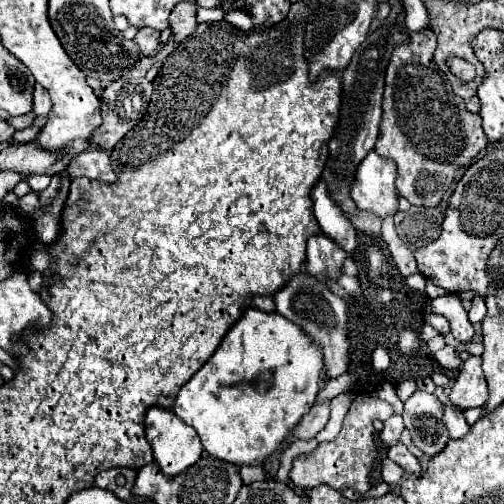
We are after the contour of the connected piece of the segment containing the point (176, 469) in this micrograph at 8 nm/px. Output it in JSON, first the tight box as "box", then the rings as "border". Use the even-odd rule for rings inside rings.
{"box":[145,406,203,476],"border":[[[151,406],[145,414],[145,436],[153,448],[155,462],[159,464],[159,468],[163,470],[165,476],[177,476],[179,472],[187,470],[201,458],[203,446],[201,446],[199,434],[191,426],[187,426],[183,420],[179,420],[175,416],[175,412],[171,412],[171,410]]]}

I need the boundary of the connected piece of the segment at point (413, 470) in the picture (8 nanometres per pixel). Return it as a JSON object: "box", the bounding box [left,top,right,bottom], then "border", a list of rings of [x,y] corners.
{"box":[387,444,421,476],"border":[[[405,444],[393,446],[393,448],[387,452],[387,456],[389,456],[389,460],[393,460],[395,464],[399,464],[407,474],[421,476],[421,464],[419,464],[419,460],[407,450]]]}

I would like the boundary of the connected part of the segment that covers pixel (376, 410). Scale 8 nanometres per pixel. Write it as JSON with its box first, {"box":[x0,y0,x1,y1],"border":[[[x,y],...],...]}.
{"box":[289,394,393,494],"border":[[[377,394],[357,396],[343,420],[343,428],[339,436],[333,442],[323,442],[313,452],[301,454],[293,460],[293,468],[289,472],[289,478],[293,480],[293,484],[299,486],[301,490],[311,490],[319,484],[327,484],[335,490],[353,488],[359,494],[365,494],[371,488],[369,472],[377,456],[377,446],[373,438],[375,434],[373,420],[387,420],[391,414],[393,414],[391,404],[381,400]]]}

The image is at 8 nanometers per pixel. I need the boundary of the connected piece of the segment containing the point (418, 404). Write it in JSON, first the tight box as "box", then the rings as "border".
{"box":[405,390,449,458],"border":[[[415,390],[405,402],[405,428],[411,432],[413,444],[425,454],[425,458],[437,456],[449,442],[449,432],[441,418],[441,402],[429,392]]]}

